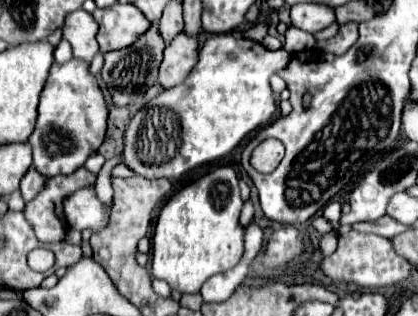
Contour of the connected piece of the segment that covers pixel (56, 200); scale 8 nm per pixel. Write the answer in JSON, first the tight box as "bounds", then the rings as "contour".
{"bounds":[25,167,97,241],"contour":[[[79,167],[71,175],[57,175],[45,181],[43,191],[25,205],[25,217],[33,225],[39,241],[61,241],[65,239],[67,223],[63,215],[63,199],[73,191],[93,185],[97,175]]]}

